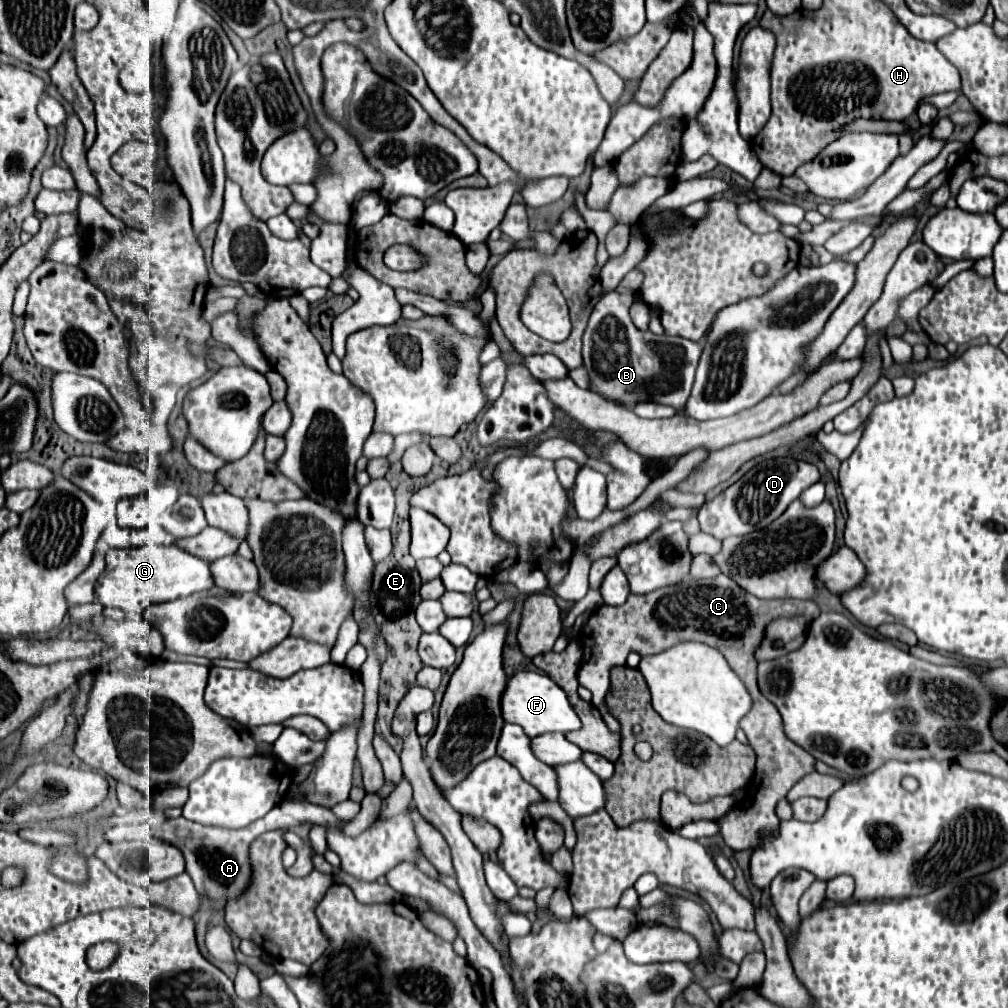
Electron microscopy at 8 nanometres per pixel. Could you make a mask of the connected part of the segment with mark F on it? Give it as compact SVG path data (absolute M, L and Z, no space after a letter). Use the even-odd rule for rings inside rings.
M528 670L516 672L508 680L506 690L502 694L502 716L506 722L522 726L530 738L546 734L546 732L568 734L572 730L580 730L580 724L582 724L578 714L572 710L572 706L566 698L566 692L554 680L550 680L546 674L528 672Z

